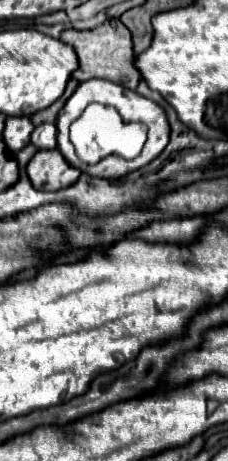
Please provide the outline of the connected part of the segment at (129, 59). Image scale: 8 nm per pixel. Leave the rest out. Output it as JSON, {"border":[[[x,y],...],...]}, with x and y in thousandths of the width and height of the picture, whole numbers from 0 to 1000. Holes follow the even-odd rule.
{"border":[[[465,46],[412,63],[386,67],[333,67],[333,63],[289,63],[263,76],[263,89],[289,98],[316,98],[351,145],[316,158],[316,167],[333,176],[386,176],[386,171],[465,171],[491,180],[518,180],[553,193],[596,193],[596,184],[614,180],[614,163],[588,145],[588,111],[579,111],[579,80],[570,67],[518,46]],[[360,163],[360,167],[342,167]]]}

